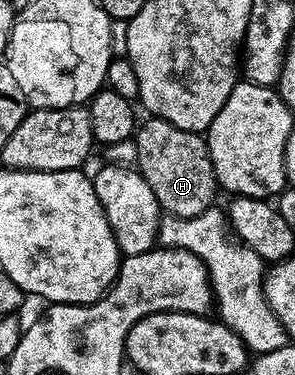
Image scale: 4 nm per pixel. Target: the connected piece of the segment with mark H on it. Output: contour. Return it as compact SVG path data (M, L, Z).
M148 117L145 120L145 123L143 120L137 126L134 136L136 144L135 166L138 168L140 175L146 177L146 185L150 185L150 189L154 189L154 197L158 197L161 208L169 216L178 219L189 219L195 215L200 215L203 211L207 211L209 207L217 202L216 191L218 192L216 174L212 168L210 153L208 152L207 138L195 131L178 129L165 119Z

